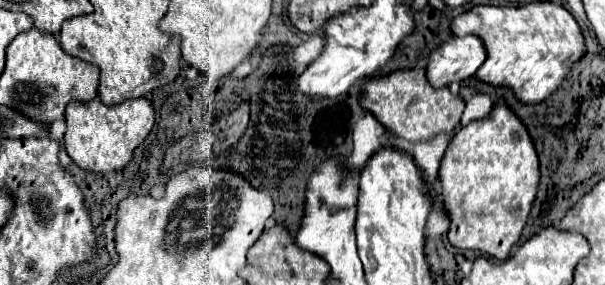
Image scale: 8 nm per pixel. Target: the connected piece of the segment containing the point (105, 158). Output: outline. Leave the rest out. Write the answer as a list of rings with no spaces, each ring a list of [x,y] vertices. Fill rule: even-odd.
[[[95,98],[89,104],[69,104],[65,122],[67,132],[63,144],[69,158],[83,170],[107,174],[119,172],[131,162],[133,150],[147,138],[153,128],[155,112],[149,98],[125,100],[119,106],[105,106],[99,98]]]

